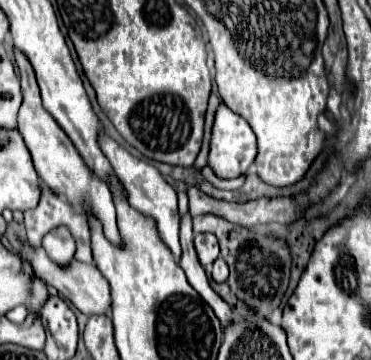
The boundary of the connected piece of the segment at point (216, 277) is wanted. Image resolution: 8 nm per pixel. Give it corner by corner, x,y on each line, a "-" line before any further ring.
219,257
219,259
215,259
211,277
213,277
213,281
217,281
217,283
225,283
225,281
227,281
227,277
229,277
229,269
227,269
225,261
221,261
221,257

